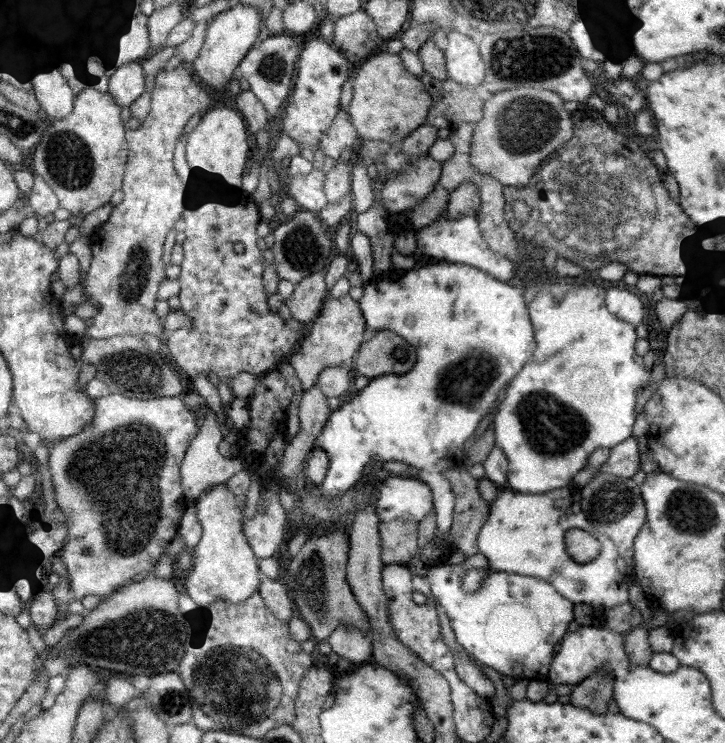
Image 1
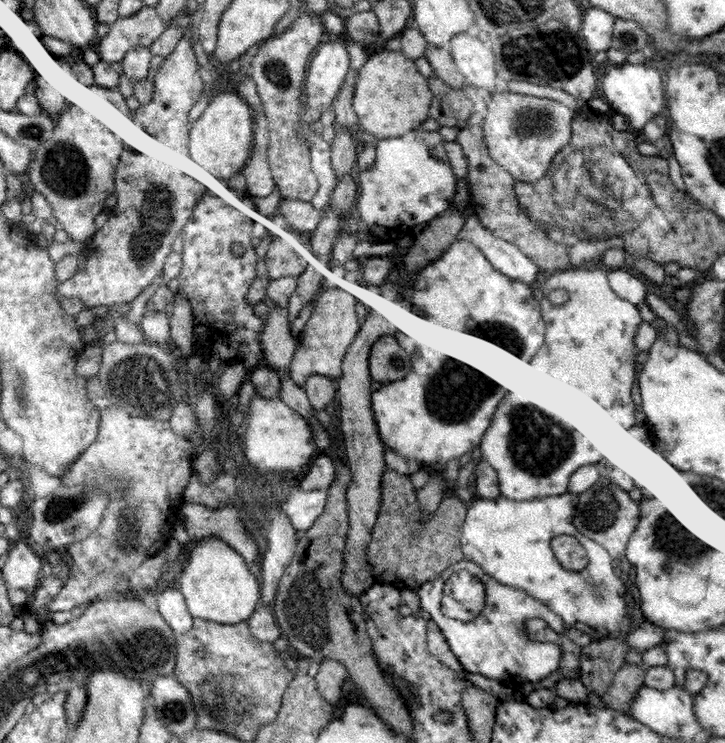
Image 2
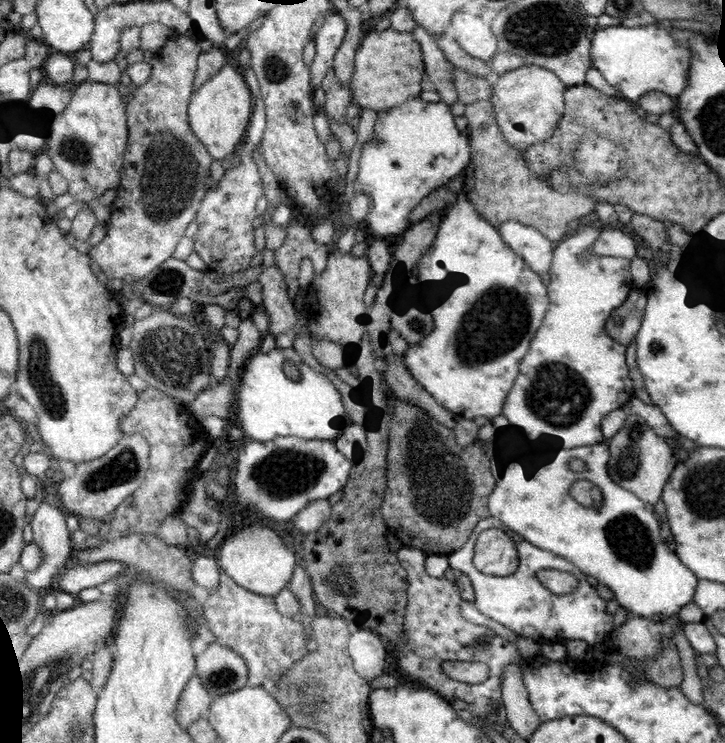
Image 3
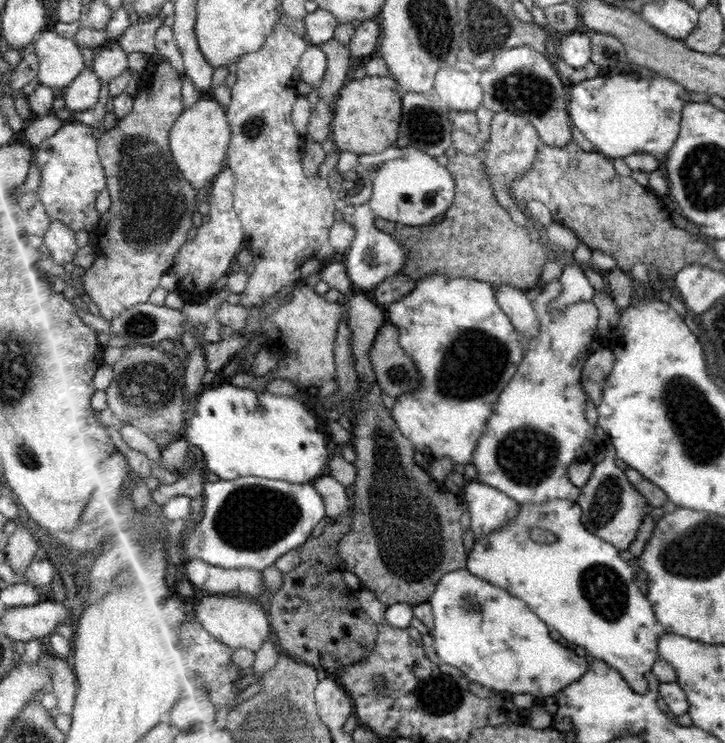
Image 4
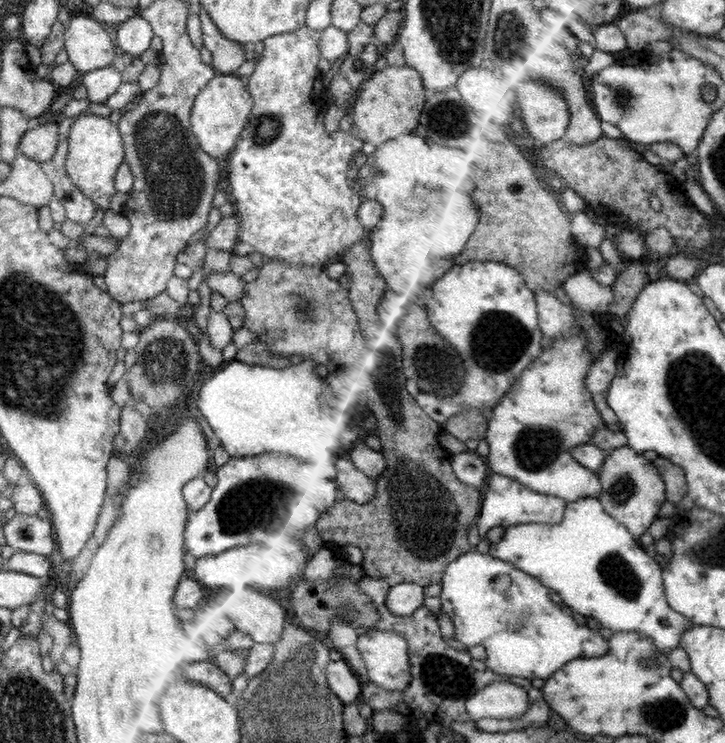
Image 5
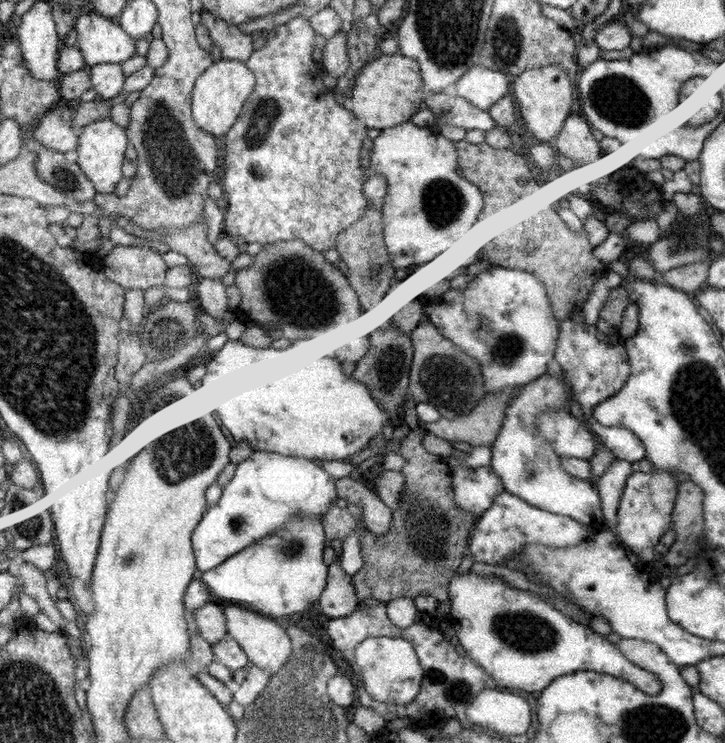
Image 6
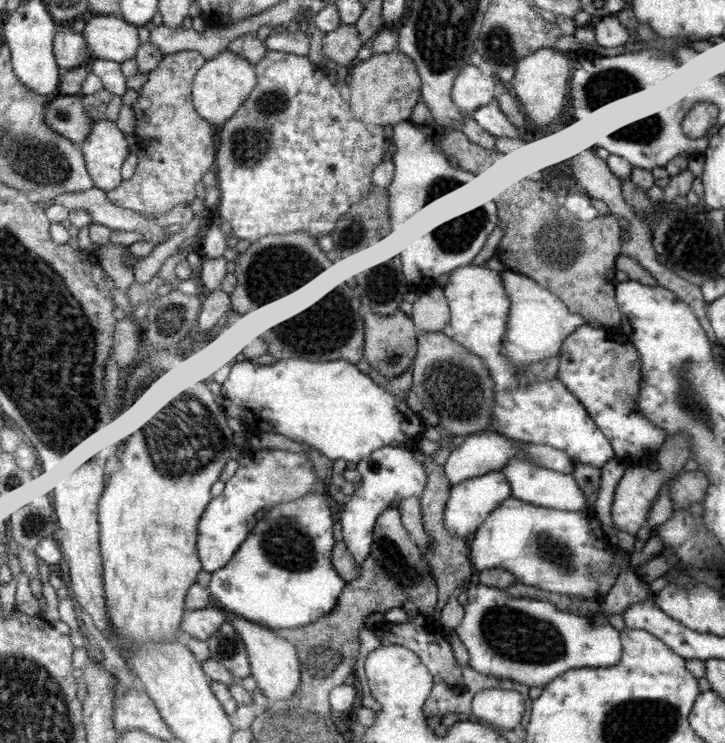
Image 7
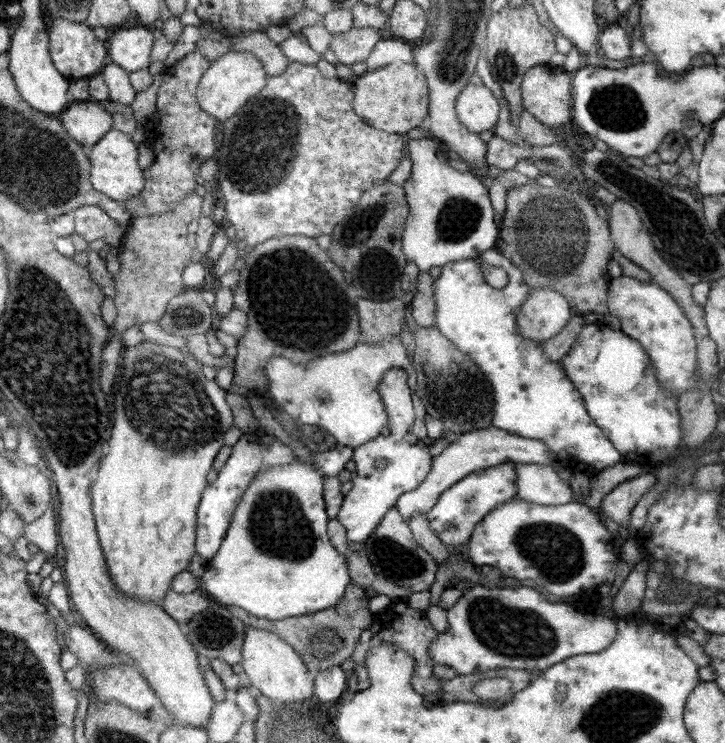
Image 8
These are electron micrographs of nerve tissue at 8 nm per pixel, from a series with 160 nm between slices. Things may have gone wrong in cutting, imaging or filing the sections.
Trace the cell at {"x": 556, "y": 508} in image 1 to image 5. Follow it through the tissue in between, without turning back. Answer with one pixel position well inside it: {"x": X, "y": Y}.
{"x": 591, "y": 560}

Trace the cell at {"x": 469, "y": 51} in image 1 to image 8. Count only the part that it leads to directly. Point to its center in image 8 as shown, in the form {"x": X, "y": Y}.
{"x": 477, "y": 108}

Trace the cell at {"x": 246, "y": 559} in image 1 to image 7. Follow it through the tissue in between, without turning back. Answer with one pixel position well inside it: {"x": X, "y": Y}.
{"x": 274, "y": 664}

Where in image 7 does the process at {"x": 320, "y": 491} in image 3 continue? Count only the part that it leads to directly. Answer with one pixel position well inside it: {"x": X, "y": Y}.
{"x": 264, "y": 479}

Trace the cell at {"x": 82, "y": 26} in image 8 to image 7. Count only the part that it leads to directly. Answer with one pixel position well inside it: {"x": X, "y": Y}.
{"x": 71, "y": 50}

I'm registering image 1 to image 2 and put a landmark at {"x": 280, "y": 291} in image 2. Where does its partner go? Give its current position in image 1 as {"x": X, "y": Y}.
{"x": 281, "y": 289}

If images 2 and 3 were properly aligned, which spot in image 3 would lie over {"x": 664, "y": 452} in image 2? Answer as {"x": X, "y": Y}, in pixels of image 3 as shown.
{"x": 672, "y": 420}

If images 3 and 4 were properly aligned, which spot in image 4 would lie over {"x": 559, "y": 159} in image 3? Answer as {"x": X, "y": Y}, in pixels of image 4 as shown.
{"x": 535, "y": 209}

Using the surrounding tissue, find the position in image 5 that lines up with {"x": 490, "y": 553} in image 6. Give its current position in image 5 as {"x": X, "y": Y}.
{"x": 489, "y": 542}

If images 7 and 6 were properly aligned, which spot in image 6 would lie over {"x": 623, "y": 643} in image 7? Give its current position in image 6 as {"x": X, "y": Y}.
{"x": 625, "y": 647}

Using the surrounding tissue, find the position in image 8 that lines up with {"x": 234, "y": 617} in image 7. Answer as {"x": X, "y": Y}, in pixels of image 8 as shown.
{"x": 226, "y": 604}

